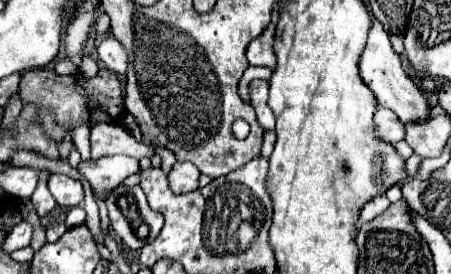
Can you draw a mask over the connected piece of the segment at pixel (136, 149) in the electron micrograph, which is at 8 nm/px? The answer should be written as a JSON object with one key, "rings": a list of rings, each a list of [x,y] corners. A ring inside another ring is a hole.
{"rings":[[[100,123],[90,131],[90,143],[92,143],[92,159],[108,157],[108,155],[130,155],[136,159],[152,157],[154,149],[136,141],[124,127]]]}

